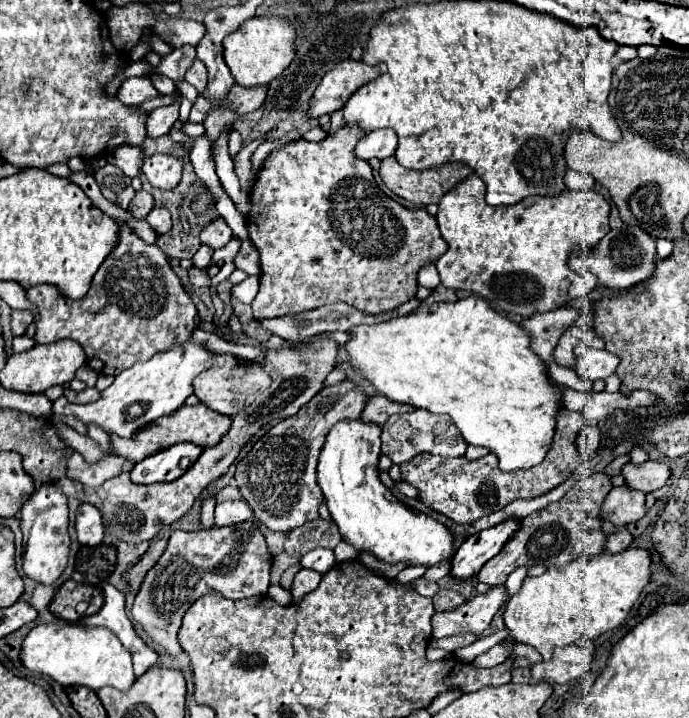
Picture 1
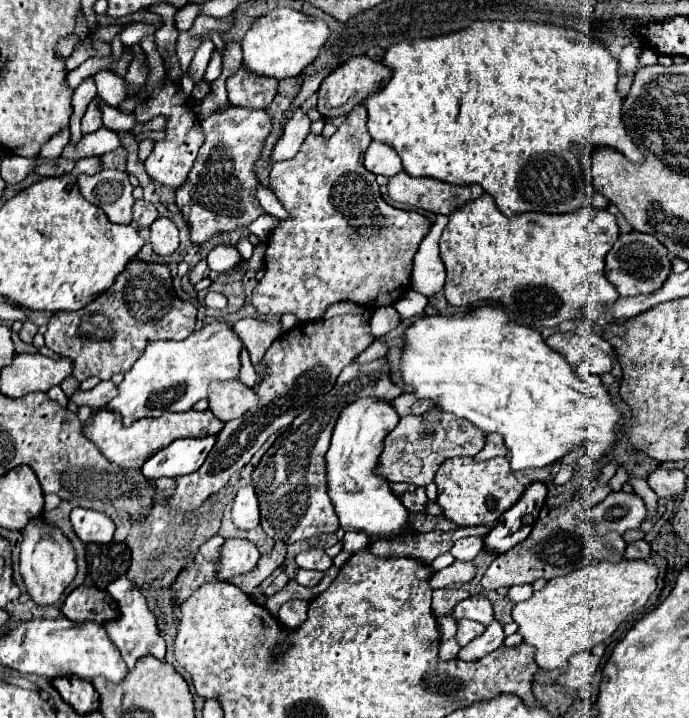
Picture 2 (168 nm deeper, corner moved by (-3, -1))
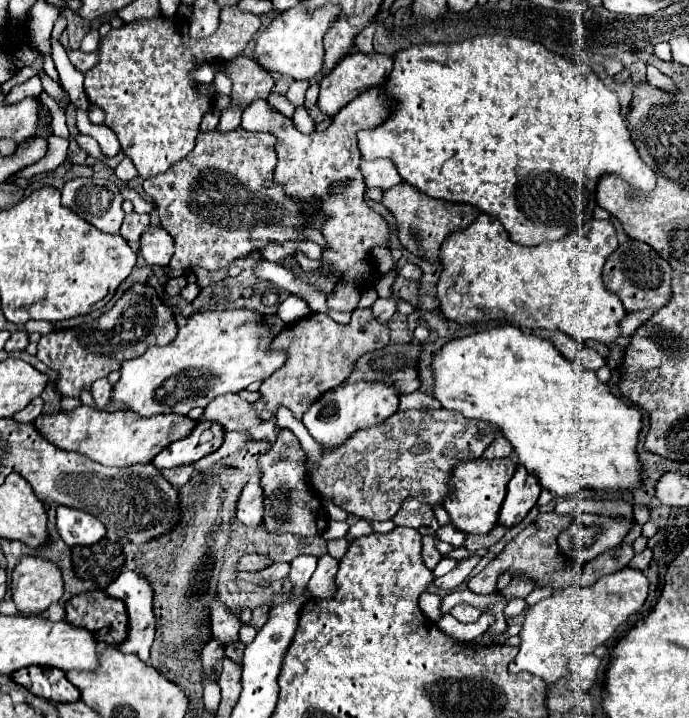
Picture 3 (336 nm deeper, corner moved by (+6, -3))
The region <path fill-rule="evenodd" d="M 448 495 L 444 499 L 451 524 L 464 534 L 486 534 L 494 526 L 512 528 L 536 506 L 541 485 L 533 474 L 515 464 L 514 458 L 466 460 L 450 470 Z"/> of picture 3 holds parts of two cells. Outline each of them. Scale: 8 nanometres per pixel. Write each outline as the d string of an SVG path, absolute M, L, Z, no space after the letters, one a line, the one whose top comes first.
M514 458L466 460L458 462L450 470L448 495L444 499L445 508L451 524L464 534L486 534L494 526L507 494L507 485L516 473L517 464Z
M518 466L507 485L507 494L500 509L497 525L510 529L520 524L536 506L541 488L533 474Z

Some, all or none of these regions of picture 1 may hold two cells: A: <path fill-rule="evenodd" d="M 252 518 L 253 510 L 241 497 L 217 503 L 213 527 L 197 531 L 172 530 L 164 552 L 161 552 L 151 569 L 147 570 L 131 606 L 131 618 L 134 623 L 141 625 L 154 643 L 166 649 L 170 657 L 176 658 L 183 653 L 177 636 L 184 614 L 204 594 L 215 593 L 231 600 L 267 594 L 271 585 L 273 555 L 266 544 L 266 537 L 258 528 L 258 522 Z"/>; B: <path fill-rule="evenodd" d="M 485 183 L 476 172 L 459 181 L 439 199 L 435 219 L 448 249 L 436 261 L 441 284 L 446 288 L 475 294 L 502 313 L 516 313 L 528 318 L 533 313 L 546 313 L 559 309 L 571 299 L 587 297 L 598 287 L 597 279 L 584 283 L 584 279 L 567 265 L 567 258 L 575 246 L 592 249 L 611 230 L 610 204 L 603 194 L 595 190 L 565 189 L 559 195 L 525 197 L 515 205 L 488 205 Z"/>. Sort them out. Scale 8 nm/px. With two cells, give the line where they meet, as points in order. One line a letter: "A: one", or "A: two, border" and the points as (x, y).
A: two, border (251, 519), (242, 520), (235, 524), (214, 526)
B: one

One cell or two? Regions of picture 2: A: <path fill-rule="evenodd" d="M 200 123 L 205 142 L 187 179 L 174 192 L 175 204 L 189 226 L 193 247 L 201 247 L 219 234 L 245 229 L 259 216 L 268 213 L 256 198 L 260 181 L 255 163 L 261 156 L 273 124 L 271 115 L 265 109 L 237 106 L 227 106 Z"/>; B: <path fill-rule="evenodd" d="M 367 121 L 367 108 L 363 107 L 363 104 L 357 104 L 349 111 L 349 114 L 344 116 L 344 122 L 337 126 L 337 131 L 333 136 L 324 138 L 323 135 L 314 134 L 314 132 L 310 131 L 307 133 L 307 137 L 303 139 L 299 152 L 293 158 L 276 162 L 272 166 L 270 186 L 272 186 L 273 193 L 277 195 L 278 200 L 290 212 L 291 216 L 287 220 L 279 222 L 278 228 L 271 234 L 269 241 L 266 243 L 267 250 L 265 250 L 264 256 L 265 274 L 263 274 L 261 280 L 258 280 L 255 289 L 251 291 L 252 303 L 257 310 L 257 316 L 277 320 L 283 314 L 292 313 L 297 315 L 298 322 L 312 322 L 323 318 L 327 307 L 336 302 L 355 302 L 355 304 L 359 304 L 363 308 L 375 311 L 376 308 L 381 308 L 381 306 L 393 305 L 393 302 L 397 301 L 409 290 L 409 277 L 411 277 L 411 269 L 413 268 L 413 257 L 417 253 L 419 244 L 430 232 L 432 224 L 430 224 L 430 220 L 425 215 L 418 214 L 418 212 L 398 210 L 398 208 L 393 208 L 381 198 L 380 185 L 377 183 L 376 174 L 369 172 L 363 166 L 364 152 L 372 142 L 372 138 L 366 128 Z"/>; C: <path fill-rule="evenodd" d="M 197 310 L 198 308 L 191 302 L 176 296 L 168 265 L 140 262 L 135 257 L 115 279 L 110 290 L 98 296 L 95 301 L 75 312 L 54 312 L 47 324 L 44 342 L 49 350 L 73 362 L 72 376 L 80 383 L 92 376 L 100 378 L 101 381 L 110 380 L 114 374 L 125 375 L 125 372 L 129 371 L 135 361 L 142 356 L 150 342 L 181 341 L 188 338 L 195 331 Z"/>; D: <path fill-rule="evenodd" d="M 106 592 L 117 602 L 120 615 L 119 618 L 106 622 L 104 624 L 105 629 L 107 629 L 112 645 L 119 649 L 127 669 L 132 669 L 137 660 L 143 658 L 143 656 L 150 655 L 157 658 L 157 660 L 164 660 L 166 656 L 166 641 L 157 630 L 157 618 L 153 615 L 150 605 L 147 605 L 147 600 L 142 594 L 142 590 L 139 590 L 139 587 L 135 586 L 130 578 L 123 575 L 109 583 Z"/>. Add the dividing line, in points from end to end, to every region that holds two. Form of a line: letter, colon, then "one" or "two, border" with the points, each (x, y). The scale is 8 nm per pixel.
A: one
B: one
C: one
D: one

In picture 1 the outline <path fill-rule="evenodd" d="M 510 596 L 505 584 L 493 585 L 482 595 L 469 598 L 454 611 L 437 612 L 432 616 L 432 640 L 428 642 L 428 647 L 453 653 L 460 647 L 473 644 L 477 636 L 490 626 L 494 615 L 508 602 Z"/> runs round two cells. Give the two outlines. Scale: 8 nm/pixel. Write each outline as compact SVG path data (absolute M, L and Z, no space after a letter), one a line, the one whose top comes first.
M505 584L493 585L482 595L475 595L454 611L437 612L432 616L432 638L440 639L465 633L477 636L490 626L494 615L508 602Z
M465 633L440 639L432 638L432 640L428 642L428 647L453 653L456 649L460 649L460 647L467 647L468 645L473 644L476 640L477 634Z

